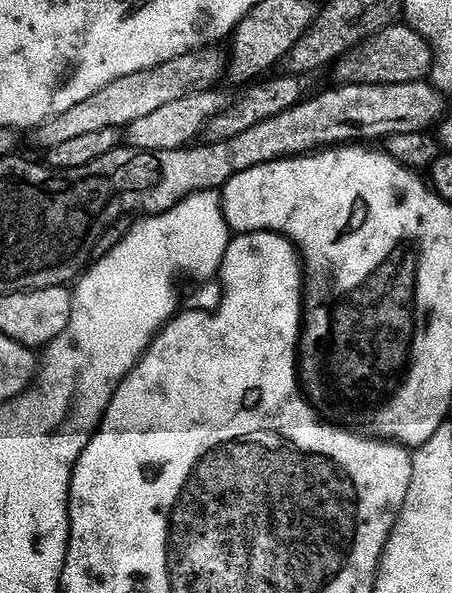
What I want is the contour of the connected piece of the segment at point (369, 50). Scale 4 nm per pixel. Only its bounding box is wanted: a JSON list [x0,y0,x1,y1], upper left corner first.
[347,23,435,84]

